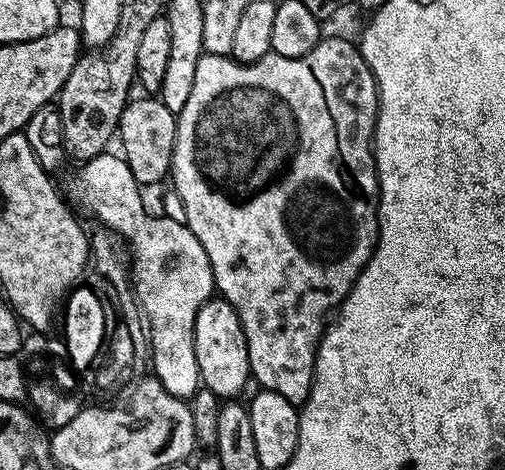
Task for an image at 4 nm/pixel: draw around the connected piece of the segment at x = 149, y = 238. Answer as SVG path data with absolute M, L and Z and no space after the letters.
M95 159L89 164L82 163L78 170L71 175L64 185L64 193L69 204L75 210L87 213L98 220L97 224L103 229L110 229L128 243L128 253L132 258L132 288L138 298L138 307L142 310L143 318L148 326L150 347L148 350L149 364L154 364L153 376L168 391L168 395L176 395L189 399L198 392L200 378L196 363L196 347L194 346L194 324L200 307L209 301L215 292L214 276L208 255L204 255L204 247L200 247L200 239L192 235L185 220L177 216L163 215L153 217L144 211L141 203L139 183L128 171L122 173L106 173L105 160Z

